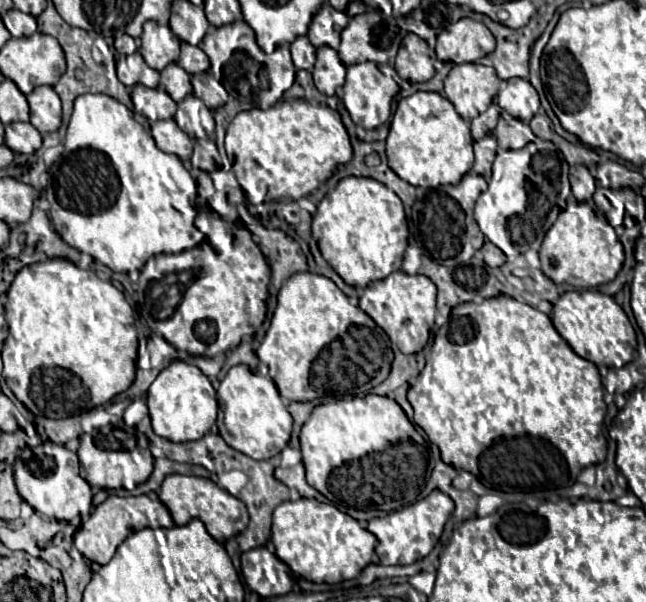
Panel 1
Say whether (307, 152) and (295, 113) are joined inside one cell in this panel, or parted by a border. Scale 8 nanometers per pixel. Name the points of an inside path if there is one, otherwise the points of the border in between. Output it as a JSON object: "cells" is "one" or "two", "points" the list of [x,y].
{"cells":"one","points":[[316,149]]}

